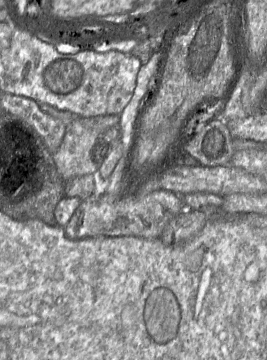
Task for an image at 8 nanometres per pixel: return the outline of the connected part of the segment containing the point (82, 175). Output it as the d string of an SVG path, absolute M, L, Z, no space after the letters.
M107 115L90 118L80 118L70 126L66 126L66 133L58 150L52 154L57 172L61 179L93 179L95 187L100 184L100 168L93 161L93 151L105 148L105 156L115 159L116 165L122 157L122 141L119 131L119 116Z

